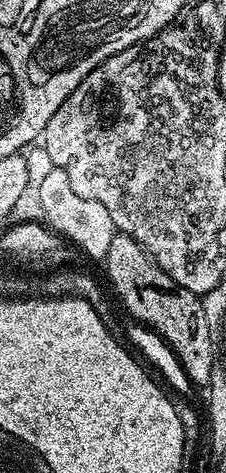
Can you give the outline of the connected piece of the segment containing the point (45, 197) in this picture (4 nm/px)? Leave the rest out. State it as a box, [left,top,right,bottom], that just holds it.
[36,167,116,262]

